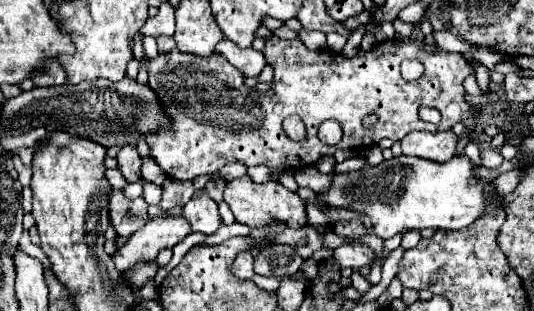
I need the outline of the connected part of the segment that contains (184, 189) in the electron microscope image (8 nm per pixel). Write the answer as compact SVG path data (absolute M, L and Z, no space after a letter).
M196 177L194 181L176 181L176 179L166 179L162 189L162 201L160 201L160 209L172 209L172 207L184 207L190 201L190 195L194 191L204 189L204 185L208 181L212 181L214 177Z

